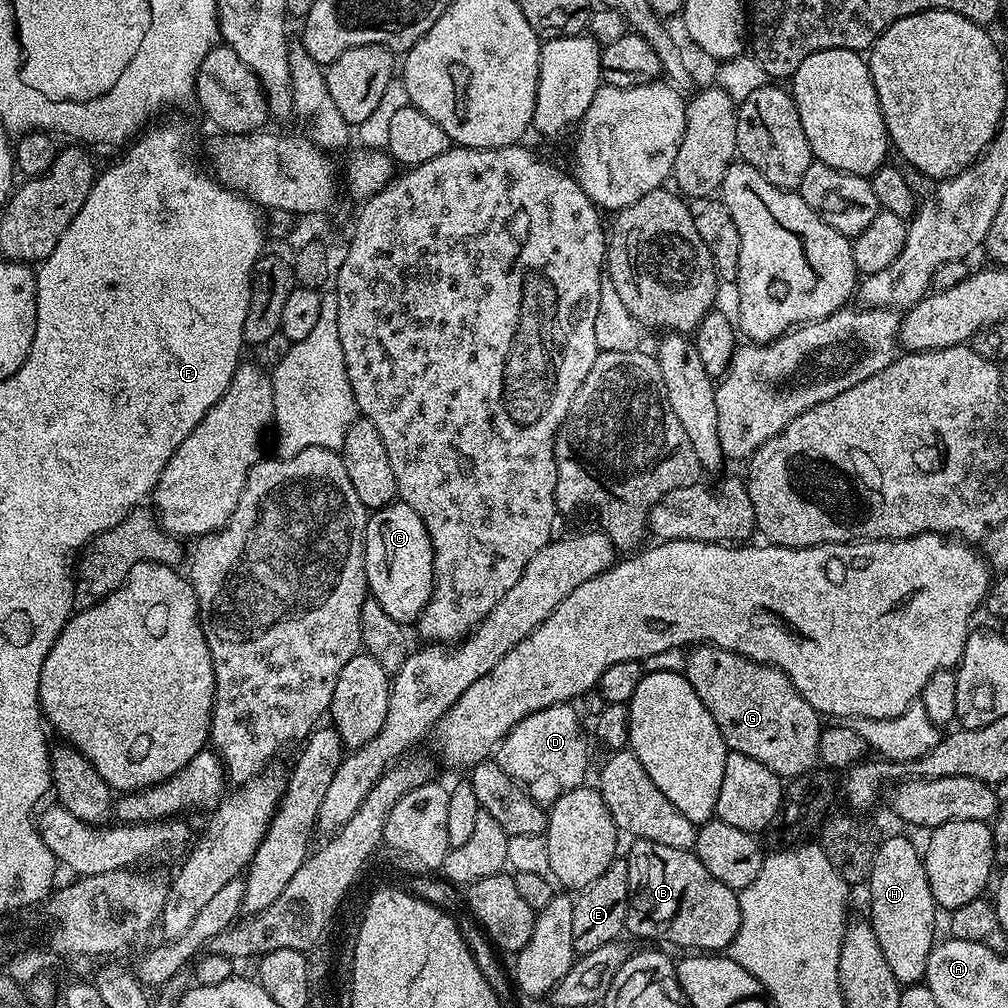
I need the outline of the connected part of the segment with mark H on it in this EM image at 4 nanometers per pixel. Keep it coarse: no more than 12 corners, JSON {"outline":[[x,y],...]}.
{"outline":[[885,835],[870,923],[901,985],[921,983],[938,909],[921,849]]}

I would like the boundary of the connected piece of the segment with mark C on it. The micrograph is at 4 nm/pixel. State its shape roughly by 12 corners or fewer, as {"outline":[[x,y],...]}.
{"outline":[[402,502],[364,535],[371,599],[394,622],[430,602],[430,534]]}

